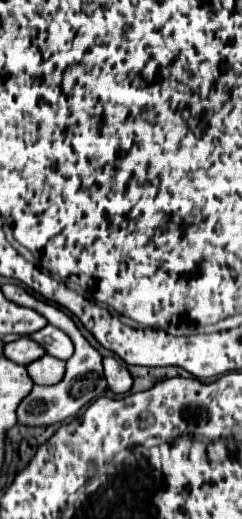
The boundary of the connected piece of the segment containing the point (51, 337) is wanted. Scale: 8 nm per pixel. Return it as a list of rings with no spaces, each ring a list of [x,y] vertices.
[[[47,324],[41,332],[31,334],[29,338],[37,340],[37,344],[41,344],[47,350],[47,354],[51,354],[51,356],[55,356],[59,360],[69,360],[73,356],[71,338],[65,332],[61,332],[59,328],[51,326],[51,324]]]

